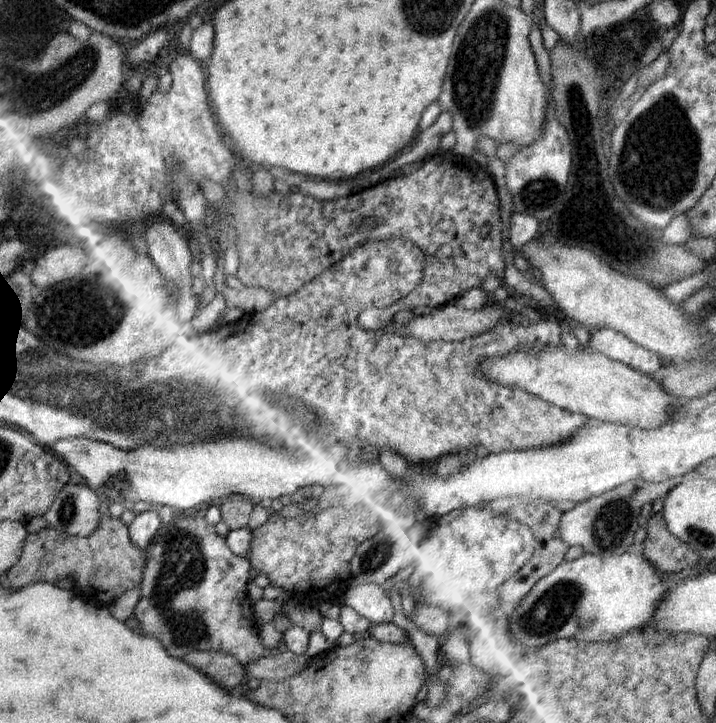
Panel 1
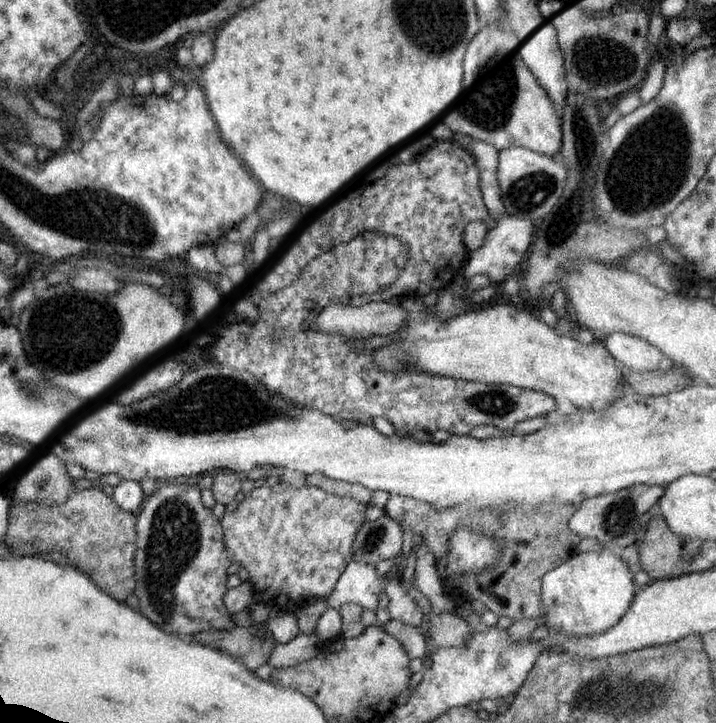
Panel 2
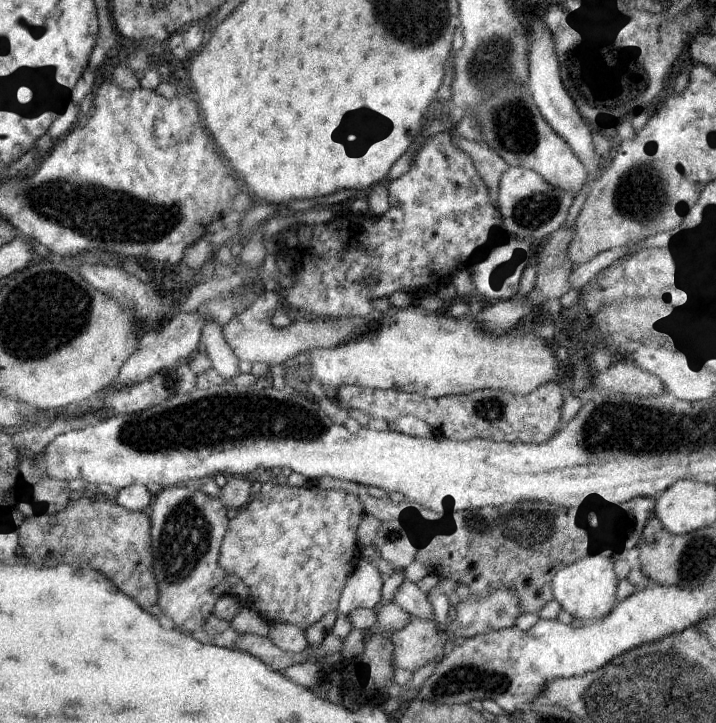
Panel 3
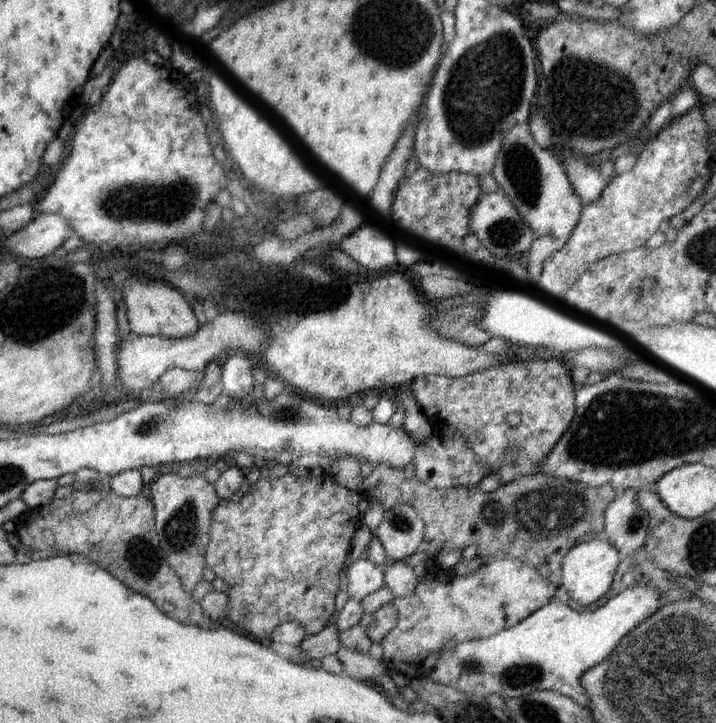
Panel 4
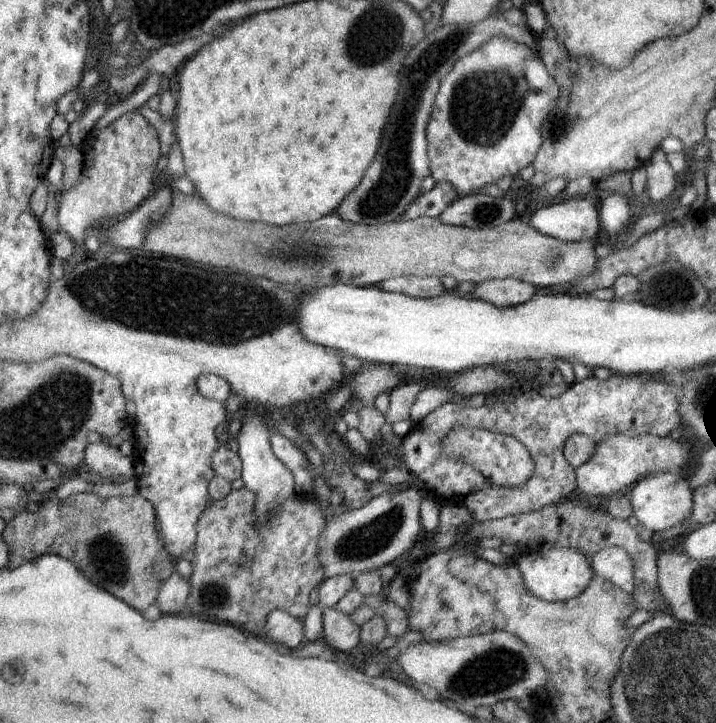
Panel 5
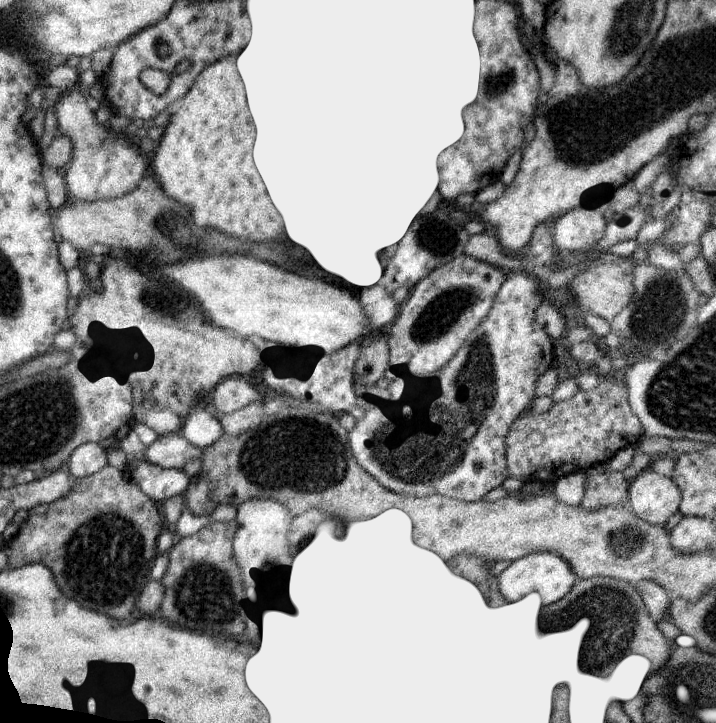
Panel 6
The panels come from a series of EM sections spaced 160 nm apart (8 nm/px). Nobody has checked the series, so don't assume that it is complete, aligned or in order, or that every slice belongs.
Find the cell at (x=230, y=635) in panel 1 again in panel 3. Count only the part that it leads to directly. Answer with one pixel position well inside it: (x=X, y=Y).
(x=188, y=527)

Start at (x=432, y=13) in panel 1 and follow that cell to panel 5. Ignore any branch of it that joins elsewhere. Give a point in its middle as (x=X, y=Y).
(x=276, y=123)

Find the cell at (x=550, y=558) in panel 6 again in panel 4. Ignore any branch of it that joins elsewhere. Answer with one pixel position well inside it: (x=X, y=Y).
(x=589, y=568)

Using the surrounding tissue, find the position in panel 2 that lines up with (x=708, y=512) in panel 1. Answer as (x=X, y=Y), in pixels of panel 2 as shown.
(x=710, y=513)

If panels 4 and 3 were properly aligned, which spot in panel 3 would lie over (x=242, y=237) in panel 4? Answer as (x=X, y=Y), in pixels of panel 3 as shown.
(x=227, y=259)

